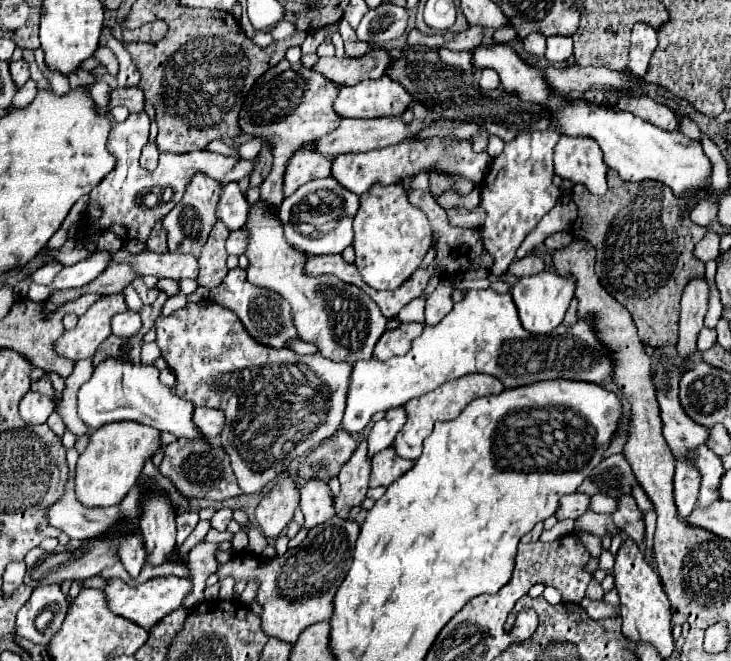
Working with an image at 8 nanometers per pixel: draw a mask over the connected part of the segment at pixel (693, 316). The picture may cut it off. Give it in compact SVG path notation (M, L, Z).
M690 280L682 292L680 302L680 334L678 334L678 356L690 360L696 352L696 338L702 330L702 320L708 310L708 284L706 280Z

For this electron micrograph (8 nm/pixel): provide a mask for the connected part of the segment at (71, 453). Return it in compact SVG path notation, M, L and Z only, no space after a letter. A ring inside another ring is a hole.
M76 448L66 451L70 476L64 486L62 498L48 508L48 522L54 528L66 532L70 538L86 540L90 536L106 534L110 528L114 528L118 524L118 508L116 506L88 508L82 502L78 502L74 492L74 470L76 470L78 457Z

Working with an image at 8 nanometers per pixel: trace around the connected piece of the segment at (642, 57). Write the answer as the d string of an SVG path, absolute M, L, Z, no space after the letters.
M646 22L634 24L632 28L632 46L630 46L630 54L628 54L628 70L634 76L644 76L652 50L658 46L658 38L656 38L656 30L650 28Z

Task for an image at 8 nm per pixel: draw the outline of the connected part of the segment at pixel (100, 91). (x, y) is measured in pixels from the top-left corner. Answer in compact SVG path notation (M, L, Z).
M94 82L88 86L90 96L99 106L107 106L109 104L110 86L104 82Z

